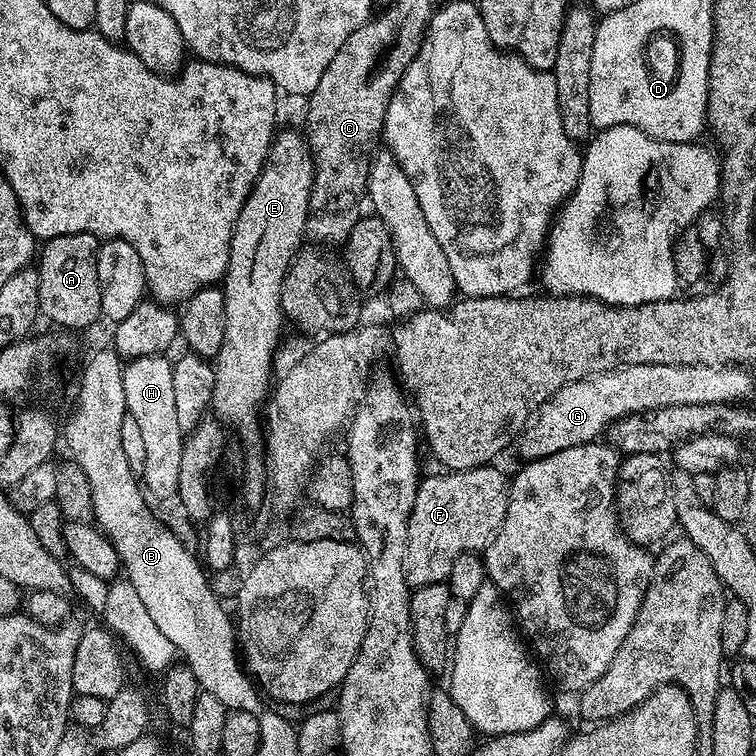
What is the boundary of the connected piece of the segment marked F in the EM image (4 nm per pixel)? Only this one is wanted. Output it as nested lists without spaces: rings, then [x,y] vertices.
[[[490,464],[464,472],[446,470],[442,474],[424,476],[418,483],[414,504],[408,520],[408,538],[414,538],[418,548],[432,554],[432,568],[448,564],[462,553],[481,551],[492,533],[504,519],[507,499],[492,500],[496,492],[506,492],[506,478]]]

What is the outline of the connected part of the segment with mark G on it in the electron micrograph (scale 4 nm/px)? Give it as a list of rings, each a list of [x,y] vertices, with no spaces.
[[[624,364],[620,368],[570,381],[535,409],[527,435],[518,438],[521,461],[537,460],[558,450],[570,450],[579,444],[591,444],[599,437],[596,435],[604,427],[605,431],[613,422],[626,416],[655,412],[656,409],[666,406],[744,402],[752,392],[751,375],[753,376],[753,373],[744,366]]]

